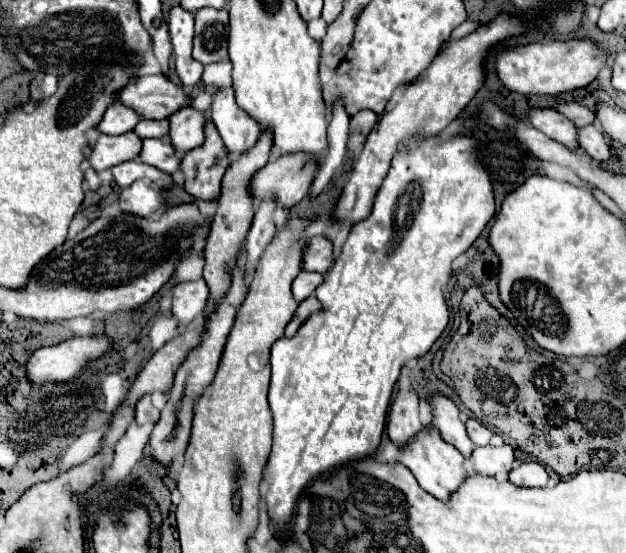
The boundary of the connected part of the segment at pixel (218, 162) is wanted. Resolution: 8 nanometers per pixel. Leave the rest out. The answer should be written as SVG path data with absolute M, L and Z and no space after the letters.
M213 122L205 126L205 144L187 152L181 162L185 190L197 202L217 200L221 178L229 168L229 152Z

